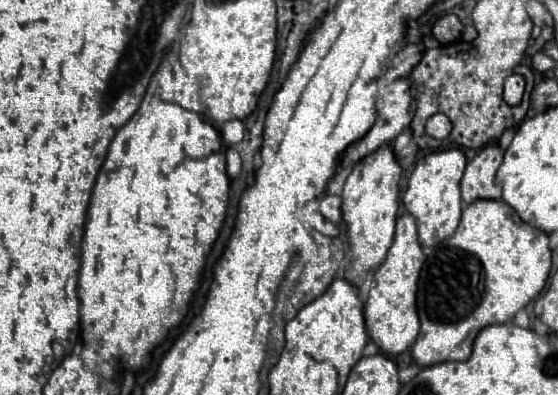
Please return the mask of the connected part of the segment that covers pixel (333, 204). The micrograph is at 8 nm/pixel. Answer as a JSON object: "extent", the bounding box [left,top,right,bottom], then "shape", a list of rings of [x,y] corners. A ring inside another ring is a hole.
{"extent":[319,196,341,224],"shape":[[[323,196],[321,204],[319,204],[319,212],[333,224],[339,224],[341,222],[341,198],[339,196]]]}

